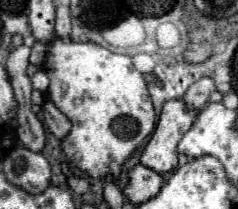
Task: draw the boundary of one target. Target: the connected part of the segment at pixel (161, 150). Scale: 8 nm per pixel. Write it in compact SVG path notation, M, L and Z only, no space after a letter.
M170 99L162 107L162 115L158 119L158 127L154 129L140 163L146 167L168 173L178 167L178 141L182 135L194 125L198 117L198 109L188 109L182 99Z

